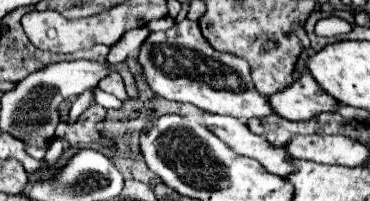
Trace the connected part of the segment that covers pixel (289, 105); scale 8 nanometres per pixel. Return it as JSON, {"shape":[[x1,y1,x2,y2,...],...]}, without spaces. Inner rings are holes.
{"shape":[[304,72,284,90,272,94,268,102,270,108,286,120,308,120,318,112,332,112,336,106,336,100,326,96,326,92,318,88,316,80,308,72]]}

